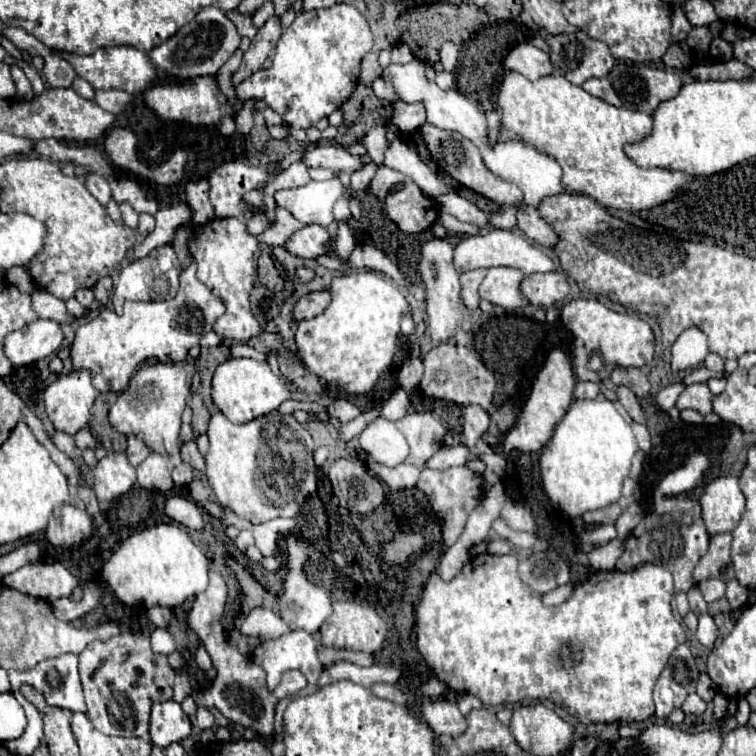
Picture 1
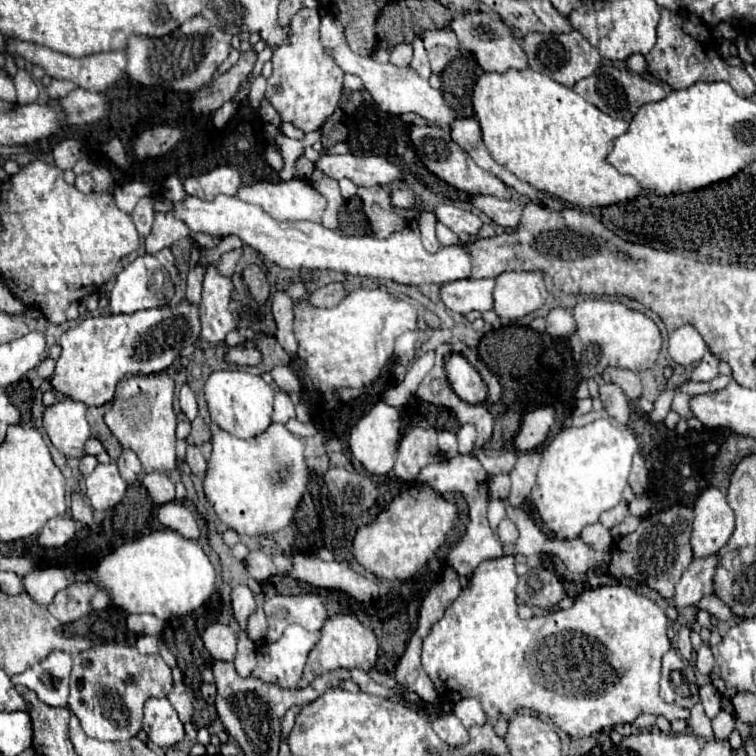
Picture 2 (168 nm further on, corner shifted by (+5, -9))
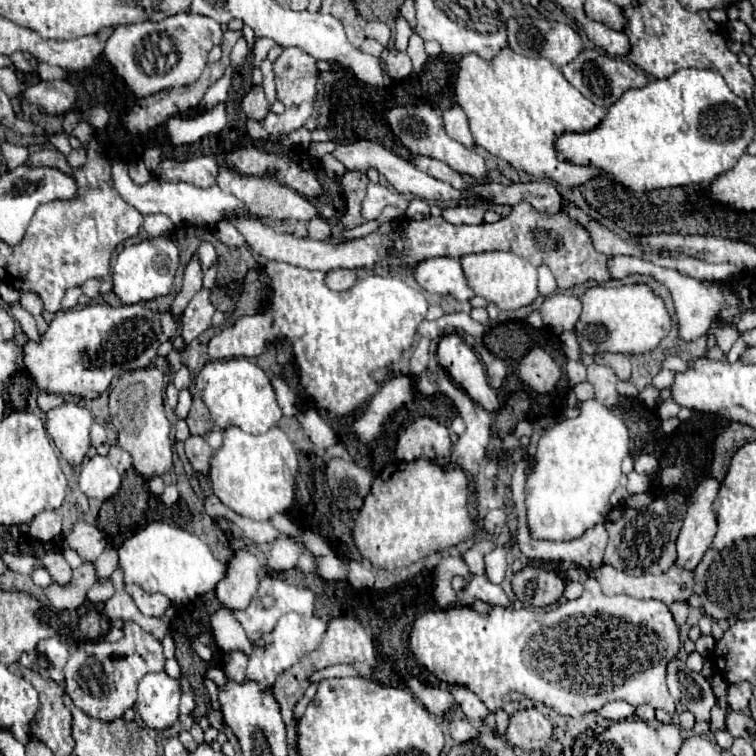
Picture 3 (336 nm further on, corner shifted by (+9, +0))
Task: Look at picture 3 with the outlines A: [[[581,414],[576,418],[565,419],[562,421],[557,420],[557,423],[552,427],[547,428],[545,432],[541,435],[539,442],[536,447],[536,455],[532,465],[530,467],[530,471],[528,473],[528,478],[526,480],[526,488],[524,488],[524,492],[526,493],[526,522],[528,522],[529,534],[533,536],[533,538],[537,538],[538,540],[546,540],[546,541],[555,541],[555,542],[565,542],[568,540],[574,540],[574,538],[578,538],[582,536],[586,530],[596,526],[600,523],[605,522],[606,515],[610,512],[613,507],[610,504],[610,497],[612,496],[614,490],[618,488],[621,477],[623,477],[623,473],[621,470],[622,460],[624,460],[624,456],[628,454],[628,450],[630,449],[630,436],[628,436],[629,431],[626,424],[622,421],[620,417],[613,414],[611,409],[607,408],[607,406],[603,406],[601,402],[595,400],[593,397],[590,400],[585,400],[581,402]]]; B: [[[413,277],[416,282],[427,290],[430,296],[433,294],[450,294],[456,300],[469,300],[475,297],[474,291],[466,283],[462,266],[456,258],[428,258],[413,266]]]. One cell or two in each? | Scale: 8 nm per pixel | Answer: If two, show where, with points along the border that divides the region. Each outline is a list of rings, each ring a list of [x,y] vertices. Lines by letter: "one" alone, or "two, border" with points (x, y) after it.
A: one
B: one

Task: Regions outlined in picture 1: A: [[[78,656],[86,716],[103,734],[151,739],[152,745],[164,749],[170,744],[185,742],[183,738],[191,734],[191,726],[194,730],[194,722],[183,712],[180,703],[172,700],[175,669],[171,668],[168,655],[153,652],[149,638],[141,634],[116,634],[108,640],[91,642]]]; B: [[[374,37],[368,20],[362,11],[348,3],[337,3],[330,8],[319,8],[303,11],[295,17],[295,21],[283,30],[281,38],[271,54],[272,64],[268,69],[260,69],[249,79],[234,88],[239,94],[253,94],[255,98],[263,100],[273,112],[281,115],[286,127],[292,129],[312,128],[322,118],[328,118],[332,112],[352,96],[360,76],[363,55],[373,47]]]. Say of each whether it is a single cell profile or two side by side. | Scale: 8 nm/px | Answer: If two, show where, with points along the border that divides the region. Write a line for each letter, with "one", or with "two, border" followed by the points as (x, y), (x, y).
A: two, border (171, 699), (156, 700), (150, 706), (150, 738)
B: one

